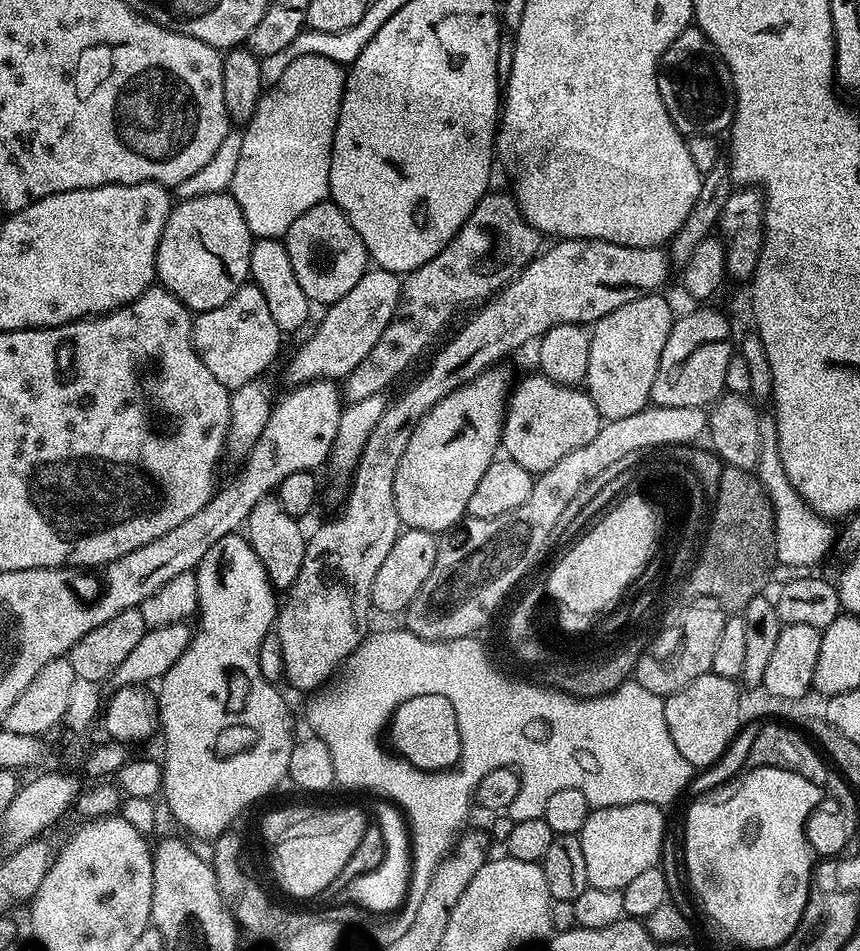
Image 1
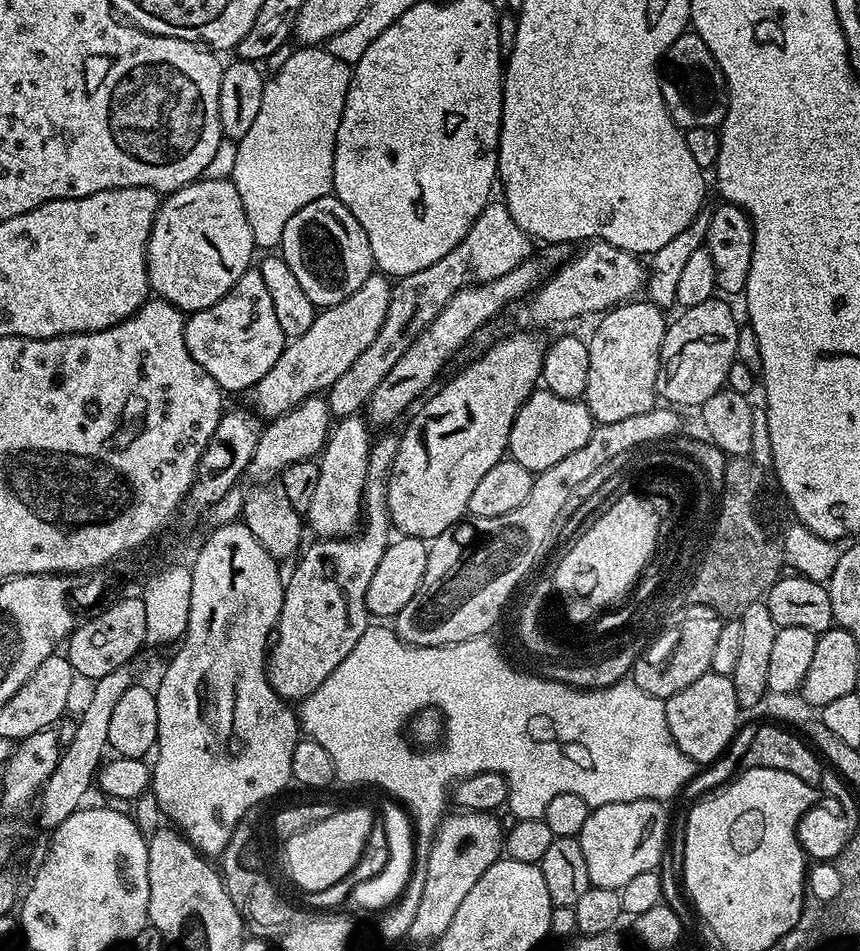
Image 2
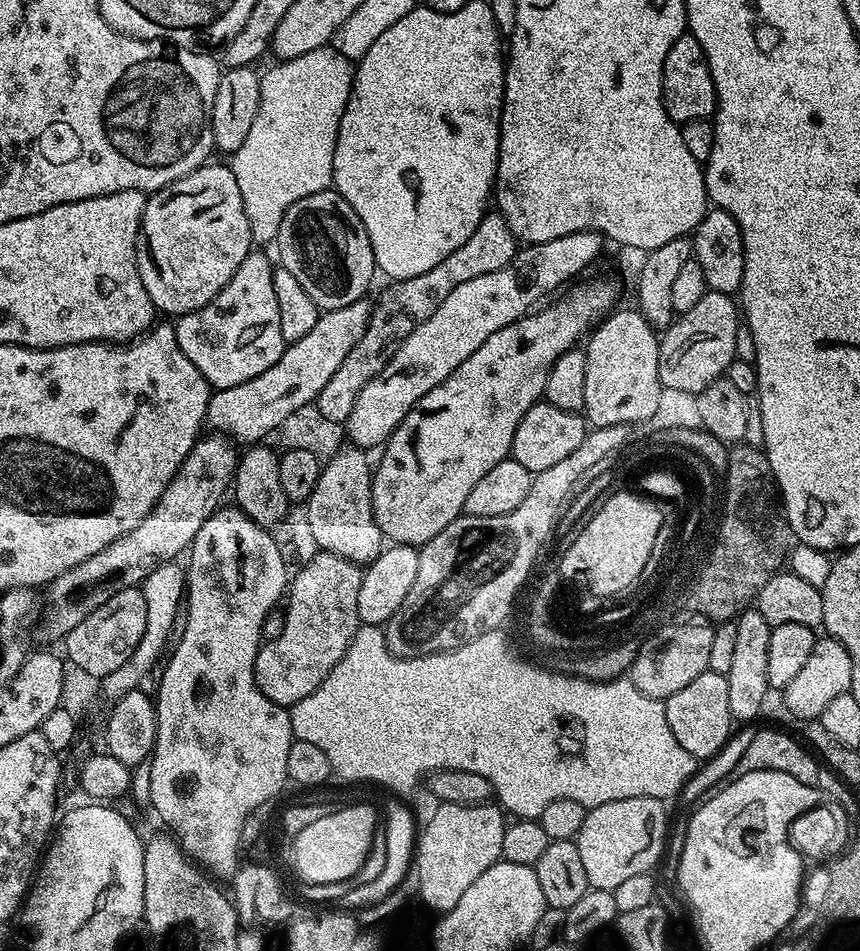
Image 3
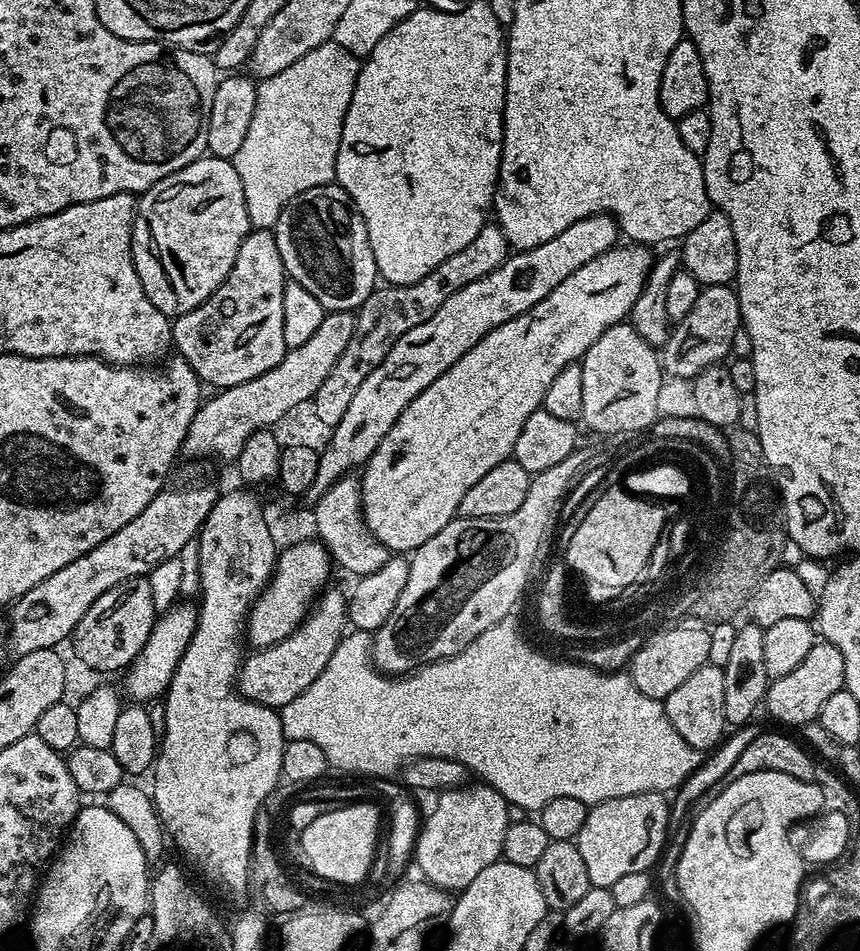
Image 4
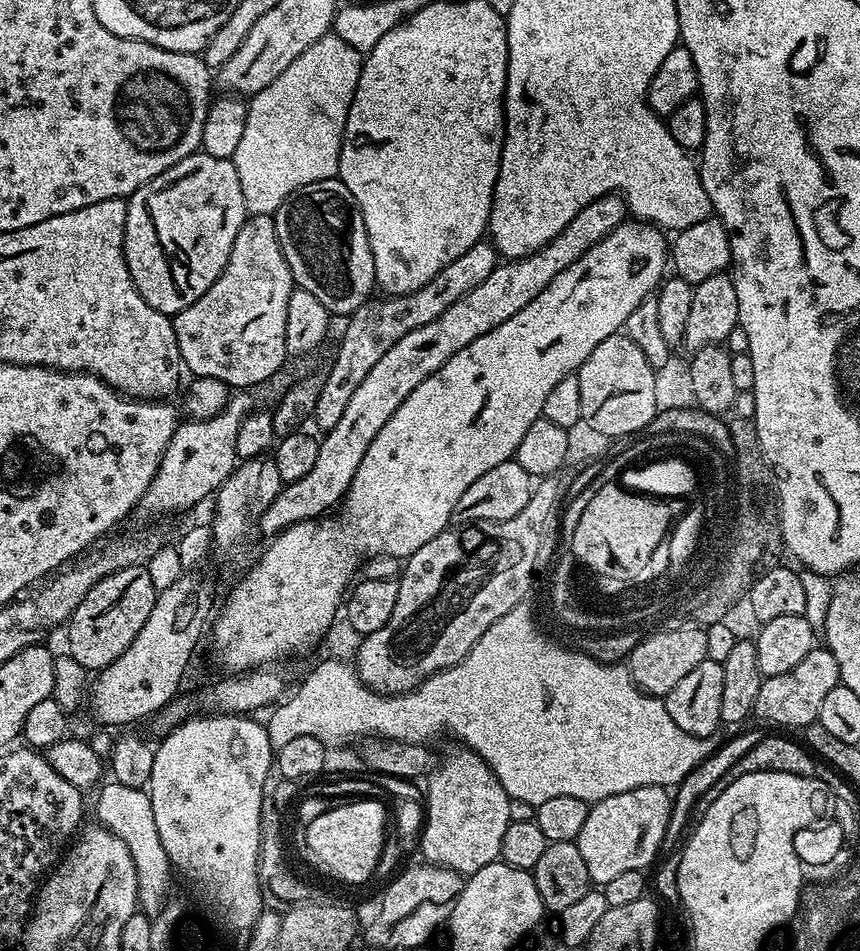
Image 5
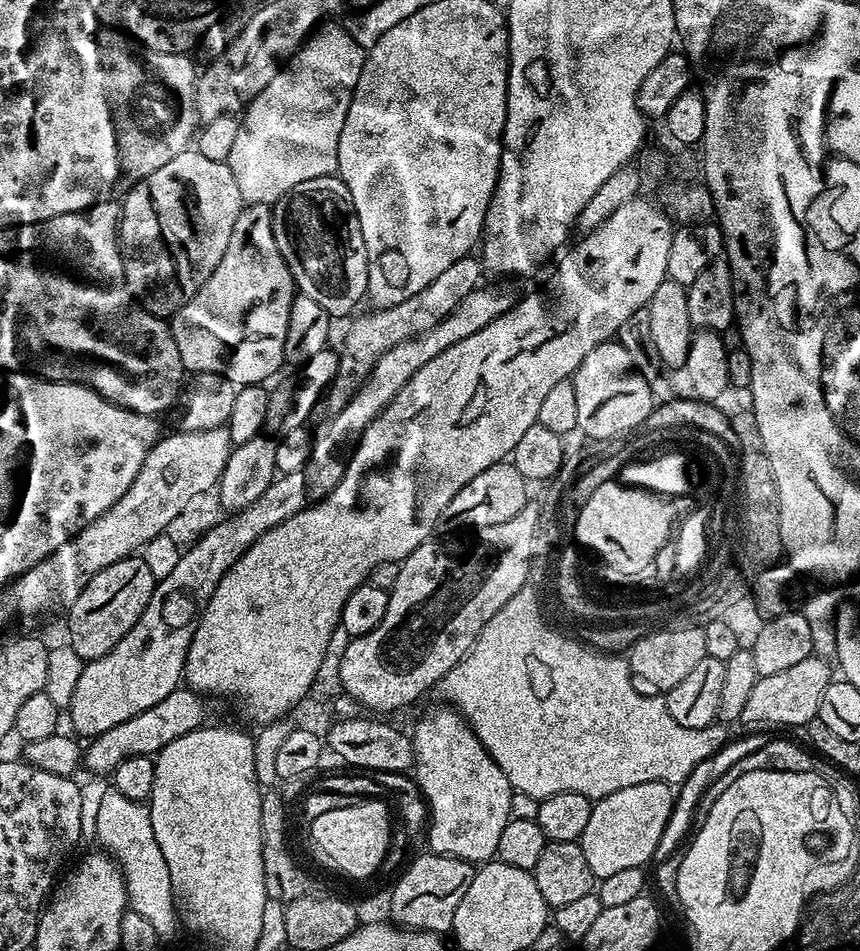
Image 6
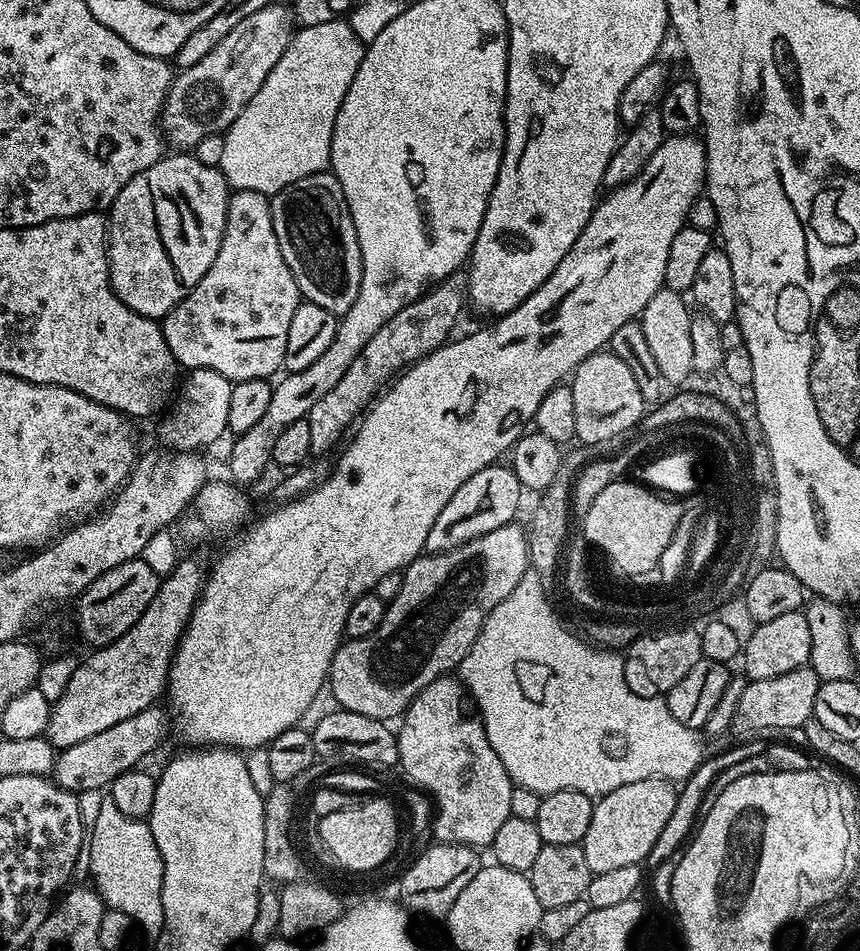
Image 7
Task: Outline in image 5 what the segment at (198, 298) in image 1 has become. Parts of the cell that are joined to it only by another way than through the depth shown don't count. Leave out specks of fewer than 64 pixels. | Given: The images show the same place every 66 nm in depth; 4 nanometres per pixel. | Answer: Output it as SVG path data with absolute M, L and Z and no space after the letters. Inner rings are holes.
M197 150L189 154L186 158L182 158L182 162L170 166L170 170L158 174L158 178L146 182L137 192L133 192L131 196L127 197L127 201L124 257L126 258L126 266L130 270L132 285L136 287L138 294L142 294L142 298L147 304L154 306L154 310L158 310L170 317L176 316L182 310L186 310L186 306L190 306L195 300L202 298L202 294L206 294L206 290L210 290L210 286L214 286L214 282L220 277L222 270L226 266L226 262L230 258L230 250L234 246L234 238L238 238L238 230L242 230L244 221L249 215L248 207L244 205L244 199L242 198L242 182L238 182L238 170L232 164L231 160L214 158L202 150ZM175 256L177 262L180 263L180 284L176 281L176 272L172 269L171 262L168 261L174 259Z

